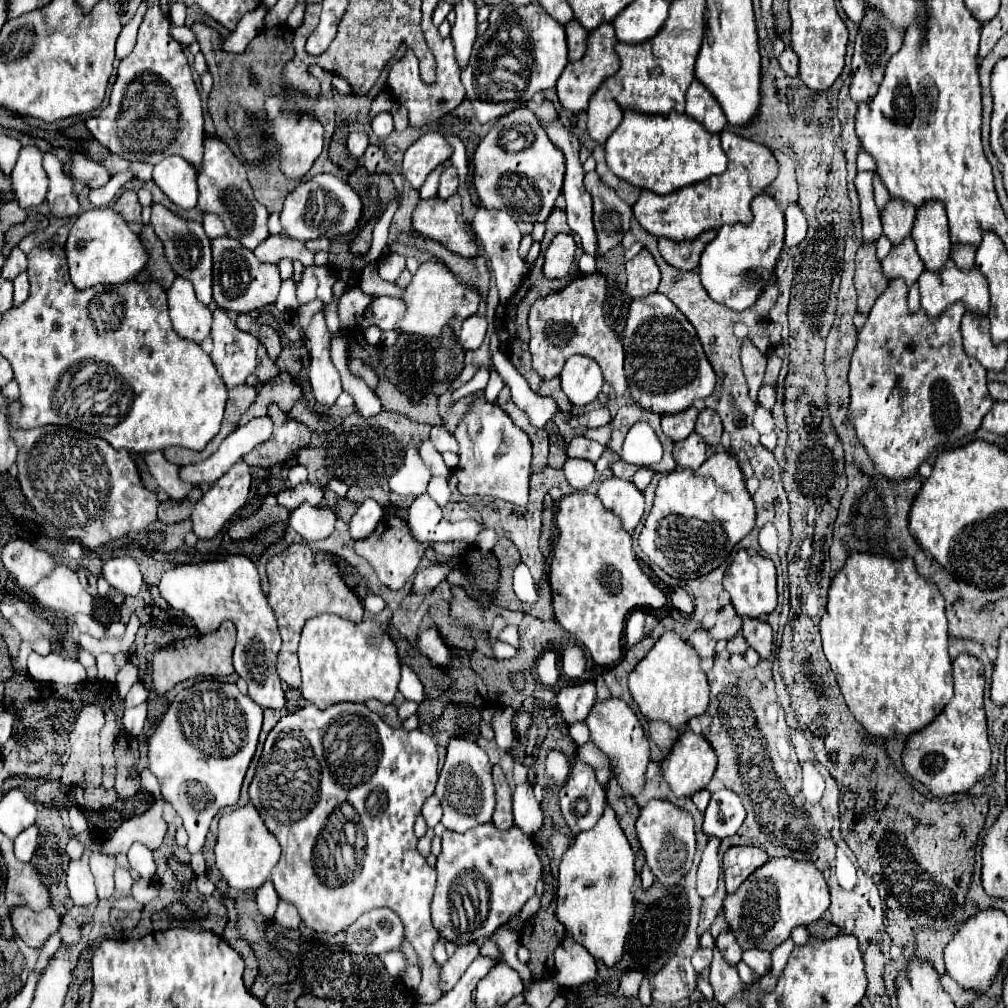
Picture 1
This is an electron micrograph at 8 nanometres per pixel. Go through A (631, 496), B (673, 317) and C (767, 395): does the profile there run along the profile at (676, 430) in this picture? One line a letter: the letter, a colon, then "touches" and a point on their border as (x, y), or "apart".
A: apart
B: touches (681, 411)
C: apart

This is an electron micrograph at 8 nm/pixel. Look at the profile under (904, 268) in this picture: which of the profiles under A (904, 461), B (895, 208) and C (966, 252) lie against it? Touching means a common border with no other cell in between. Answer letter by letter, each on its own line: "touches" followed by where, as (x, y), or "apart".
A: touches (901, 280)
B: touches (902, 240)
C: apart

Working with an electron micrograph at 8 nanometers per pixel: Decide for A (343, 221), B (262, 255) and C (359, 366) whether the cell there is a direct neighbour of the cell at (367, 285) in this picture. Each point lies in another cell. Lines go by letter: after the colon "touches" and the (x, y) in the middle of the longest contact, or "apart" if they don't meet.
A: apart
B: apart
C: apart

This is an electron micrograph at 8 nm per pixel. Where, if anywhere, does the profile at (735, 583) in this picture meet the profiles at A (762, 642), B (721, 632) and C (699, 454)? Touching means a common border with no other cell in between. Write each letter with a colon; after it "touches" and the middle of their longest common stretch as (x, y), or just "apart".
A: touches (753, 617)
B: touches (736, 611)
C: apart

